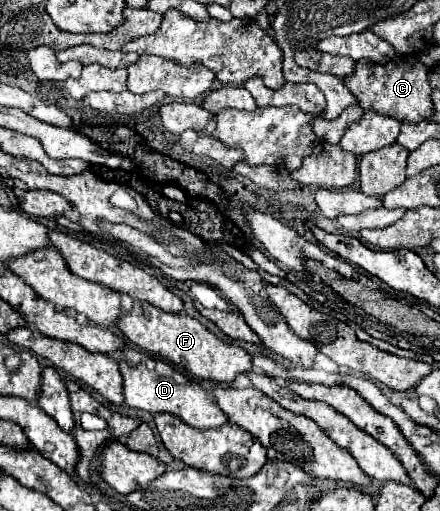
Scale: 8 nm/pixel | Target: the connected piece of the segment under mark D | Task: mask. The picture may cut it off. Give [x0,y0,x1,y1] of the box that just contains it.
[119,347,227,429]

